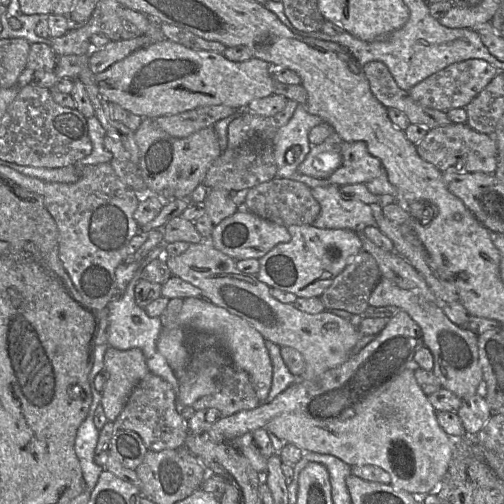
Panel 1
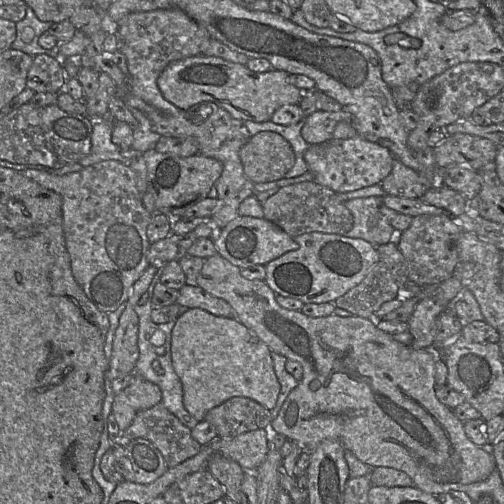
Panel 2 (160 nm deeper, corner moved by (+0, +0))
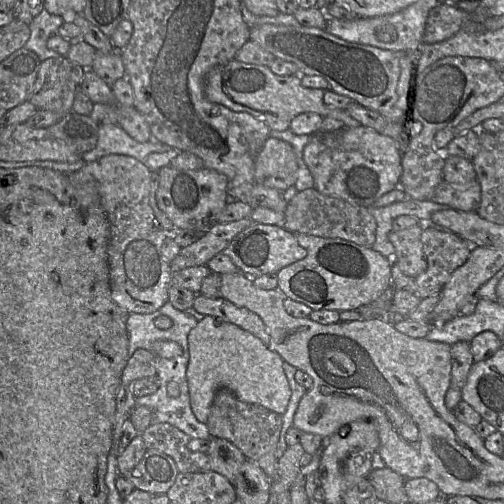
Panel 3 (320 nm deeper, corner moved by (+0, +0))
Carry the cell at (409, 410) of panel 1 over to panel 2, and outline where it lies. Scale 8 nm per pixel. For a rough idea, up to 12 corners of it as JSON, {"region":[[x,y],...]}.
{"region":[[220,254],[196,285],[303,377],[269,430],[437,496],[496,470],[433,349],[280,306]]}

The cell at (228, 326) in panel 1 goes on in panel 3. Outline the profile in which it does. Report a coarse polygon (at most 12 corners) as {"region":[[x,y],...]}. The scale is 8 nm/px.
{"region":[[206,315],[188,334],[190,406],[216,392],[283,414],[283,358]]}

